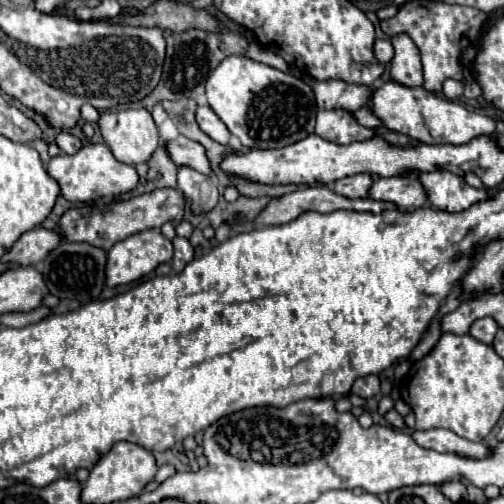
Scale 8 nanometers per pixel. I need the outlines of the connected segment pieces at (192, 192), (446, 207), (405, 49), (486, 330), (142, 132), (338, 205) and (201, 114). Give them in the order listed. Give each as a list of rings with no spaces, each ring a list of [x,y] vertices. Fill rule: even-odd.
[[[181,167],[177,173],[177,183],[179,191],[189,201],[189,209],[193,215],[209,213],[217,205],[219,189],[209,175],[197,173],[195,169],[189,167]]]
[[[443,169],[431,173],[415,173],[415,177],[421,181],[429,205],[441,211],[465,211],[473,203],[487,199],[485,189],[473,189],[463,181],[463,177]]]
[[[397,35],[391,39],[395,57],[391,59],[391,79],[405,87],[421,87],[423,85],[423,71],[419,49],[413,41],[405,35]]]
[[[483,317],[483,319],[477,319],[473,325],[471,325],[471,335],[483,343],[493,343],[493,337],[497,333],[499,325],[495,323],[493,317]]]
[[[125,109],[101,113],[99,131],[115,159],[127,165],[147,161],[159,147],[159,133],[147,109]]]
[[[315,185],[315,187],[303,187],[293,193],[271,199],[269,205],[257,215],[255,227],[289,223],[307,211],[331,213],[337,209],[349,209],[349,211],[381,213],[383,209],[391,209],[391,207],[393,207],[391,203],[381,203],[373,199],[347,199],[347,197],[333,193],[325,185]]]
[[[209,105],[197,107],[195,117],[197,117],[197,123],[199,123],[199,127],[201,127],[203,133],[207,133],[213,141],[217,141],[221,145],[229,145],[231,133],[229,133],[229,129],[225,127],[225,123],[215,115],[215,111]]]

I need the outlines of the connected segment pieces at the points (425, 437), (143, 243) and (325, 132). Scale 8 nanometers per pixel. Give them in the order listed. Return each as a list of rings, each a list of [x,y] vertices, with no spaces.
[[[449,429],[413,431],[411,437],[415,439],[417,445],[439,451],[439,453],[473,453],[473,457],[481,457],[481,453],[485,453],[485,443],[465,441],[463,437],[455,435]]]
[[[147,229],[143,233],[135,233],[117,245],[113,245],[107,251],[107,267],[105,267],[105,283],[107,287],[117,287],[117,285],[127,285],[135,283],[141,277],[149,275],[157,265],[171,261],[173,257],[173,245],[169,239],[161,235],[159,229]]]
[[[319,109],[315,133],[337,145],[349,145],[375,137],[375,129],[359,125],[355,117],[345,109]]]

